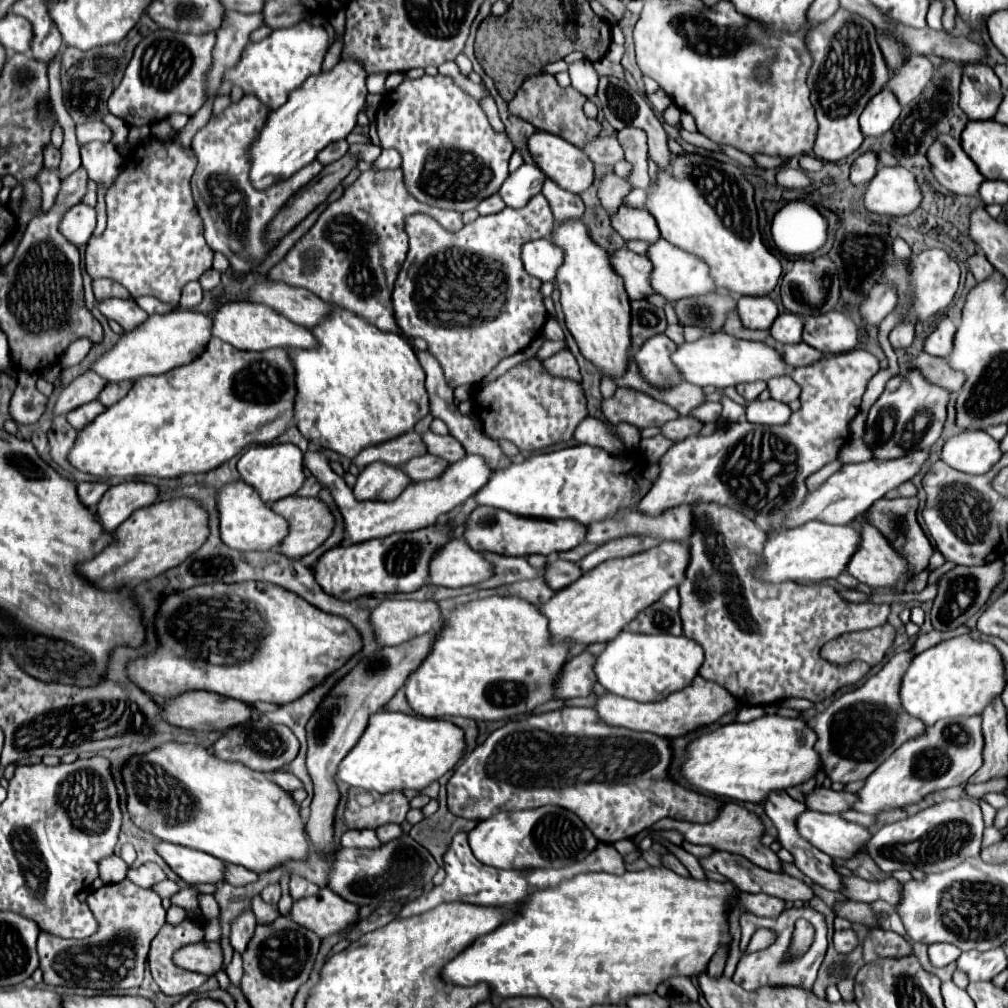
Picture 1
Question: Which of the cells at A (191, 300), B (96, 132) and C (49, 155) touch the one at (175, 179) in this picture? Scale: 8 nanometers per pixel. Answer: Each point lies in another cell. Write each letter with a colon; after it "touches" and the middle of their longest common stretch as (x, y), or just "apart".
A: touches (182, 289)
B: apart
C: apart

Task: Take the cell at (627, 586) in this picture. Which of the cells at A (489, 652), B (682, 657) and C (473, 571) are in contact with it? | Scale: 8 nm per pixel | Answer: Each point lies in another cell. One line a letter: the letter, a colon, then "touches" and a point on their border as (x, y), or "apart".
A: touches (550, 631)
B: touches (616, 635)
C: apart

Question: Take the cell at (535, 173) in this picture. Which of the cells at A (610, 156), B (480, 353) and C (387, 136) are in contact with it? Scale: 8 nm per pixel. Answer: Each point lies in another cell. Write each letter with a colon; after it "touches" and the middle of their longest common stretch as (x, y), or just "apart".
A: apart
B: touches (525, 204)
C: touches (503, 182)

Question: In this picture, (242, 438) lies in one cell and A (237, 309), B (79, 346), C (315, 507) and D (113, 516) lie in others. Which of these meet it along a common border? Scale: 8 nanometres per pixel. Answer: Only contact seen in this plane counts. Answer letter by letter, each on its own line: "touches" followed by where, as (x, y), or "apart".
A: touches (247, 350)
B: apart
C: apart
D: touches (132, 478)

